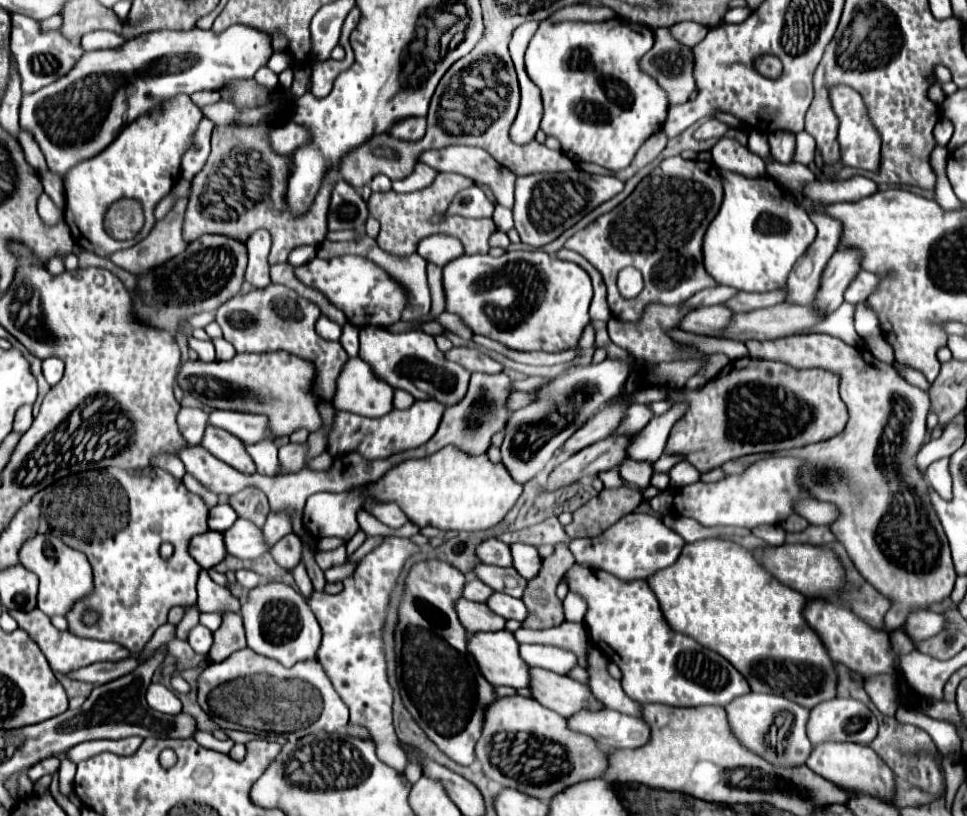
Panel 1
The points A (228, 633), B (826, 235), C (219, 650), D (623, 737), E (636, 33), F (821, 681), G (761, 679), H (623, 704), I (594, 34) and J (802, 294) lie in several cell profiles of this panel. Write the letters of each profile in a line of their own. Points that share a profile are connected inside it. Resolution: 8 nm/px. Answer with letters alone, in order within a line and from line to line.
A C
B J
D
E I
F G
H

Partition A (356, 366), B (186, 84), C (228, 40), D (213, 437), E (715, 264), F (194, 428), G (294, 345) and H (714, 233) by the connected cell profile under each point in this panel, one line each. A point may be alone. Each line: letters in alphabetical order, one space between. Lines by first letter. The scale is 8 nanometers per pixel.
A
B C
D
E H
F
G

